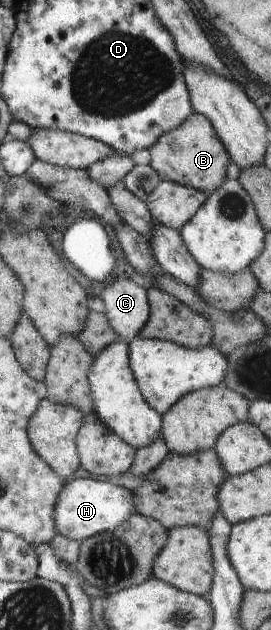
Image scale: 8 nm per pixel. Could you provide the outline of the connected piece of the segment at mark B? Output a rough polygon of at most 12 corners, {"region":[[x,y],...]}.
{"region":[[199,113],[148,152],[162,181],[211,194],[229,154]]}

